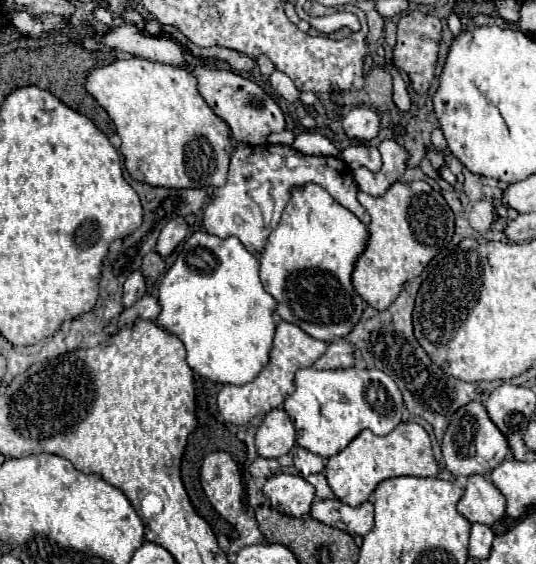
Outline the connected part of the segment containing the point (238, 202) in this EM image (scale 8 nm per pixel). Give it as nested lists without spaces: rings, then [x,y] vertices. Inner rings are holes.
[[[241,144],[241,146],[237,146],[235,154],[231,156],[227,184],[223,188],[213,190],[213,196],[203,214],[203,226],[209,234],[215,234],[219,238],[235,236],[243,242],[243,246],[247,250],[251,250],[251,254],[259,254],[267,244],[269,234],[279,224],[281,212],[291,196],[291,186],[303,186],[307,182],[315,182],[315,184],[323,186],[339,204],[347,206],[363,224],[371,222],[367,210],[357,200],[357,186],[355,186],[351,168],[341,158],[305,156],[305,154],[299,154],[297,150],[293,150],[291,146],[281,146],[281,144],[265,144],[265,146]],[[265,182],[271,184],[271,198],[275,202],[273,218],[269,224],[263,222],[261,214],[255,214],[255,210],[249,208],[249,198],[247,198],[249,190],[253,190]]]

